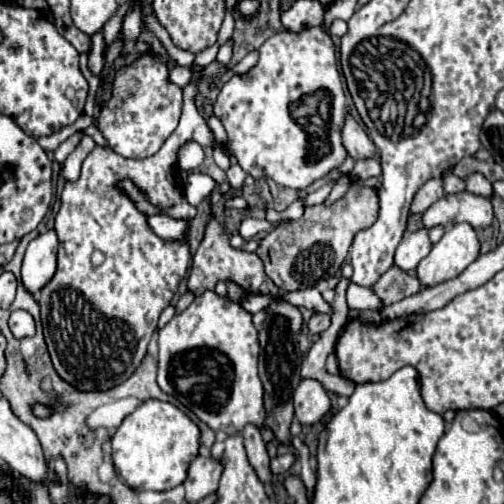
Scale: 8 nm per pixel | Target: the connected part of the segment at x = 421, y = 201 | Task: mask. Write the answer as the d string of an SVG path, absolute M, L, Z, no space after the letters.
M430 179L414 195L414 201L412 201L412 209L410 211L412 213L424 213L432 203L436 203L442 197L444 197L442 179Z

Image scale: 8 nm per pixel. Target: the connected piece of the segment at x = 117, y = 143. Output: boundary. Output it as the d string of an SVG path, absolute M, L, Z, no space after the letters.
M154 51L144 53L138 61L116 71L112 97L102 107L96 127L108 141L110 149L130 159L154 155L178 127L182 115L182 87L170 81L170 69L160 63Z

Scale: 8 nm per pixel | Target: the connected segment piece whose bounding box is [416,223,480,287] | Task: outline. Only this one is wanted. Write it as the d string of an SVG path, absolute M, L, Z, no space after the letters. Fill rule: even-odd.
M458 223L446 229L444 237L432 247L432 251L418 263L416 277L422 287L434 287L438 283L458 277L480 251L476 231L468 223Z

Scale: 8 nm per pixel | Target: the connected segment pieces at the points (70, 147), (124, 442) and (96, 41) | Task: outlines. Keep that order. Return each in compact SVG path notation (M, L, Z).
M78 133L78 135L72 135L72 137L68 137L56 151L54 151L54 157L56 157L56 161L58 163L62 163L72 151L74 151L74 147L78 145L78 141L80 141L80 137L82 137L82 133Z
M146 399L122 421L110 443L114 467L132 489L166 491L184 483L188 463L200 449L200 429L178 407L158 399Z
M102 31L92 35L92 45L88 51L88 69L93 75L98 76L104 67L104 53L106 53L106 41L102 37Z

